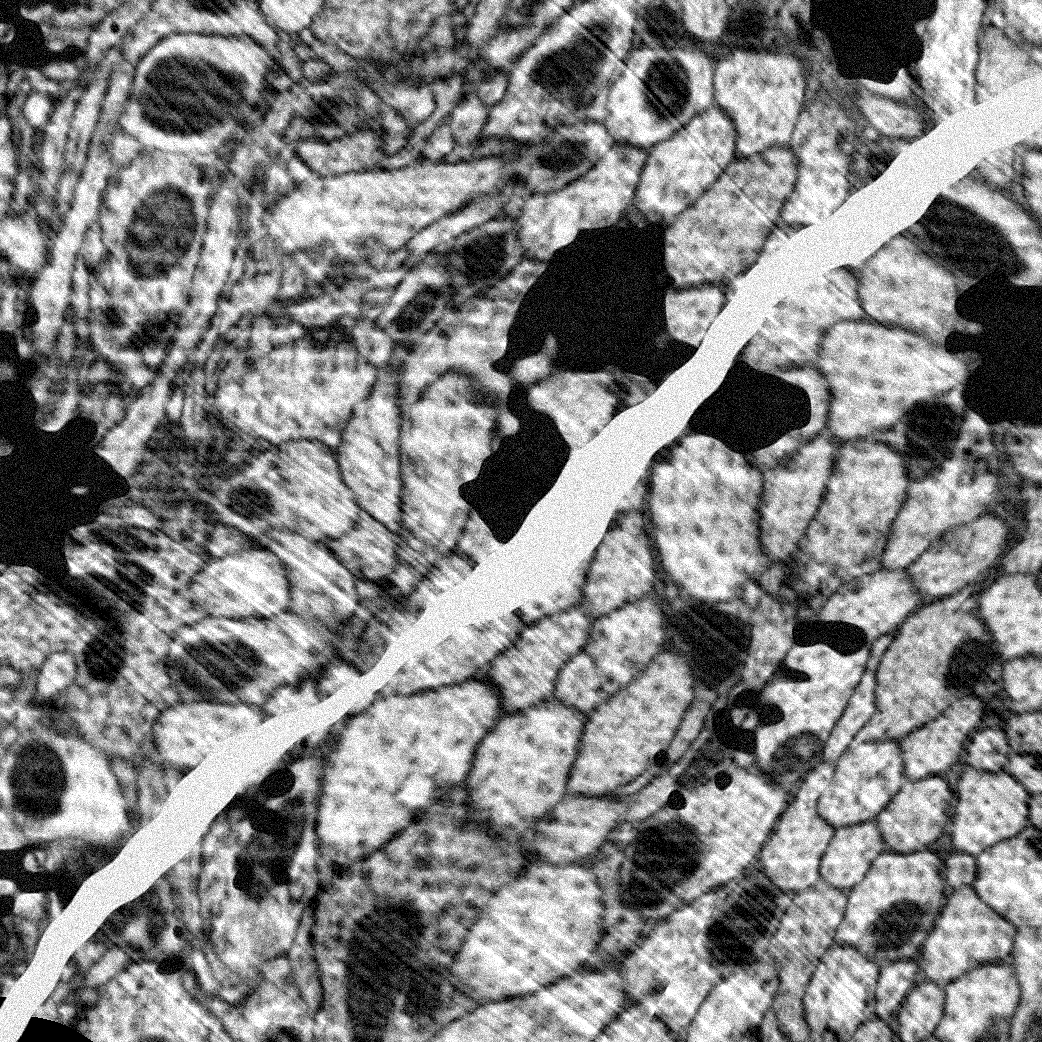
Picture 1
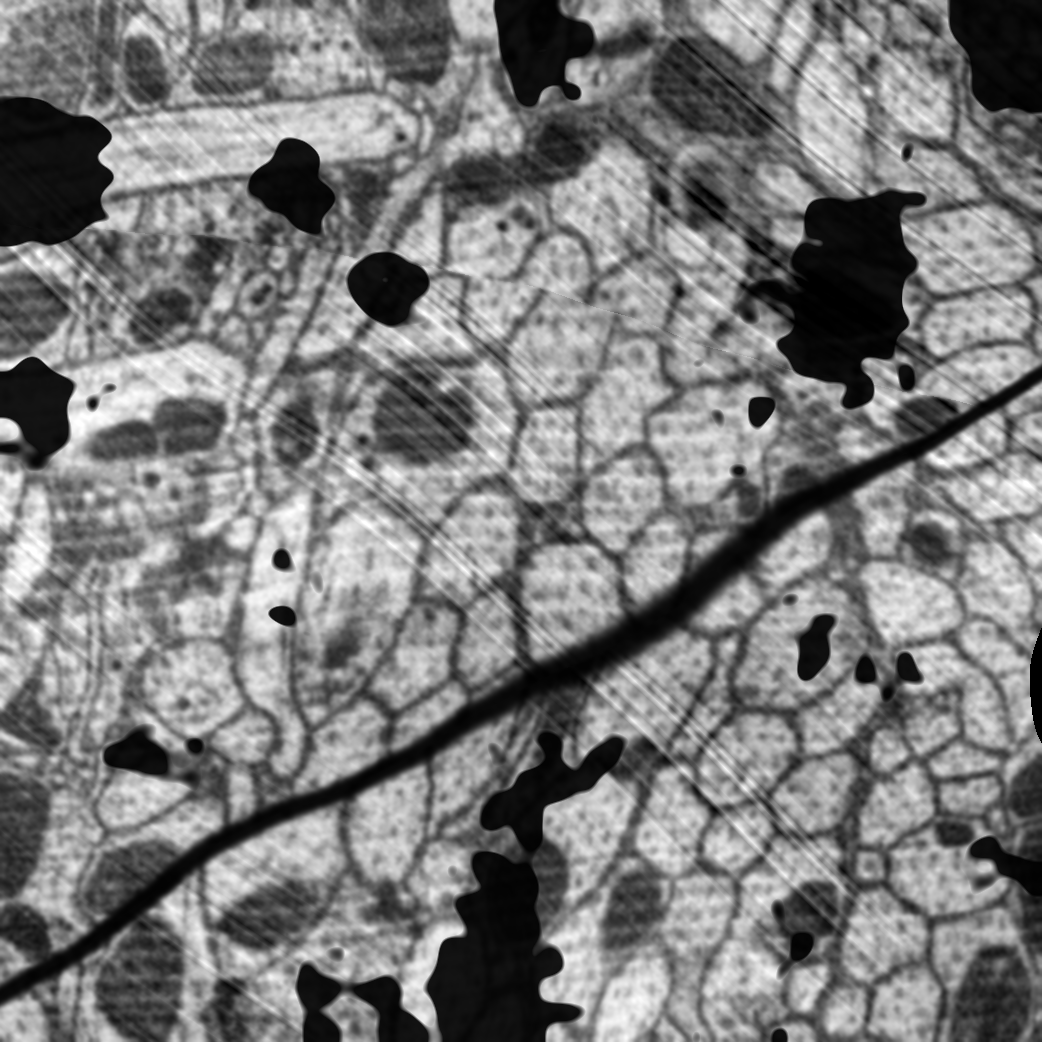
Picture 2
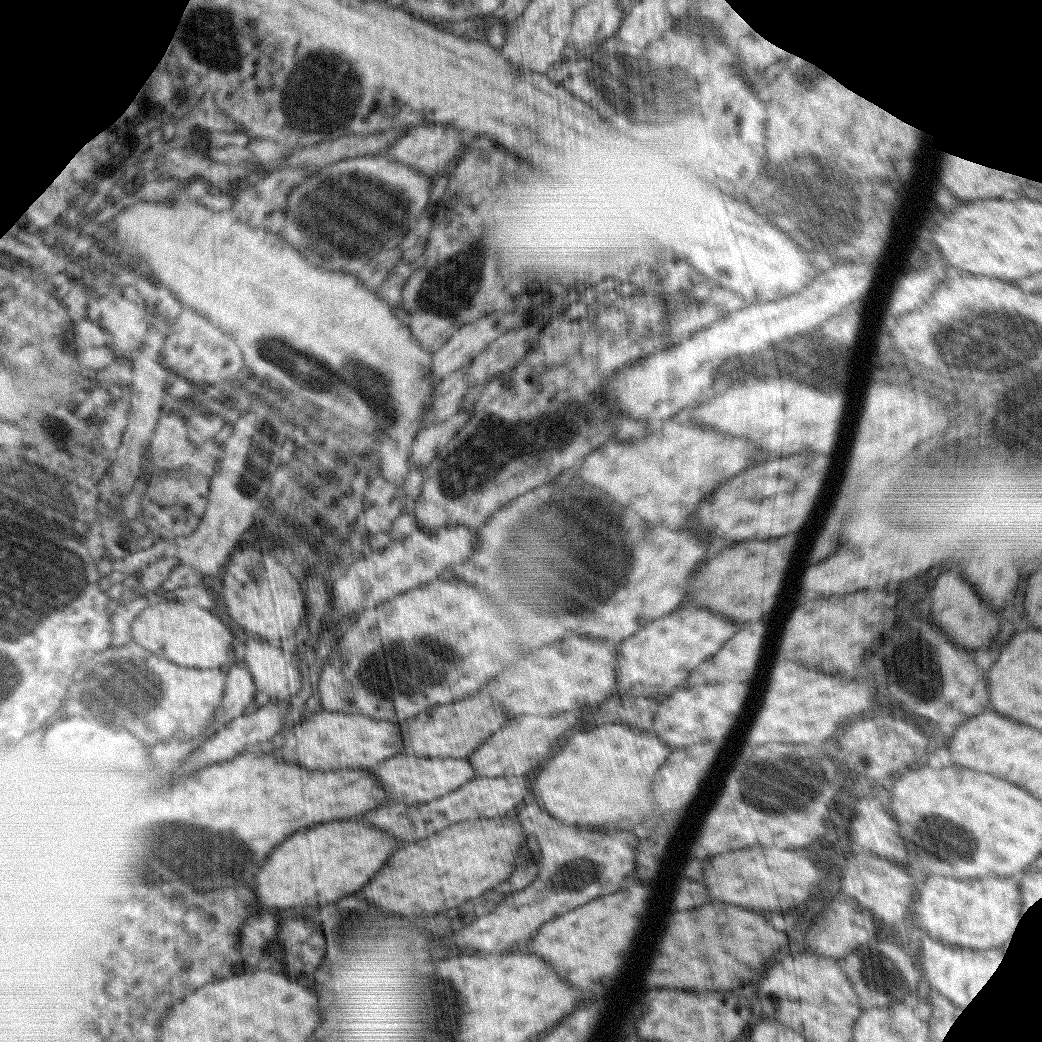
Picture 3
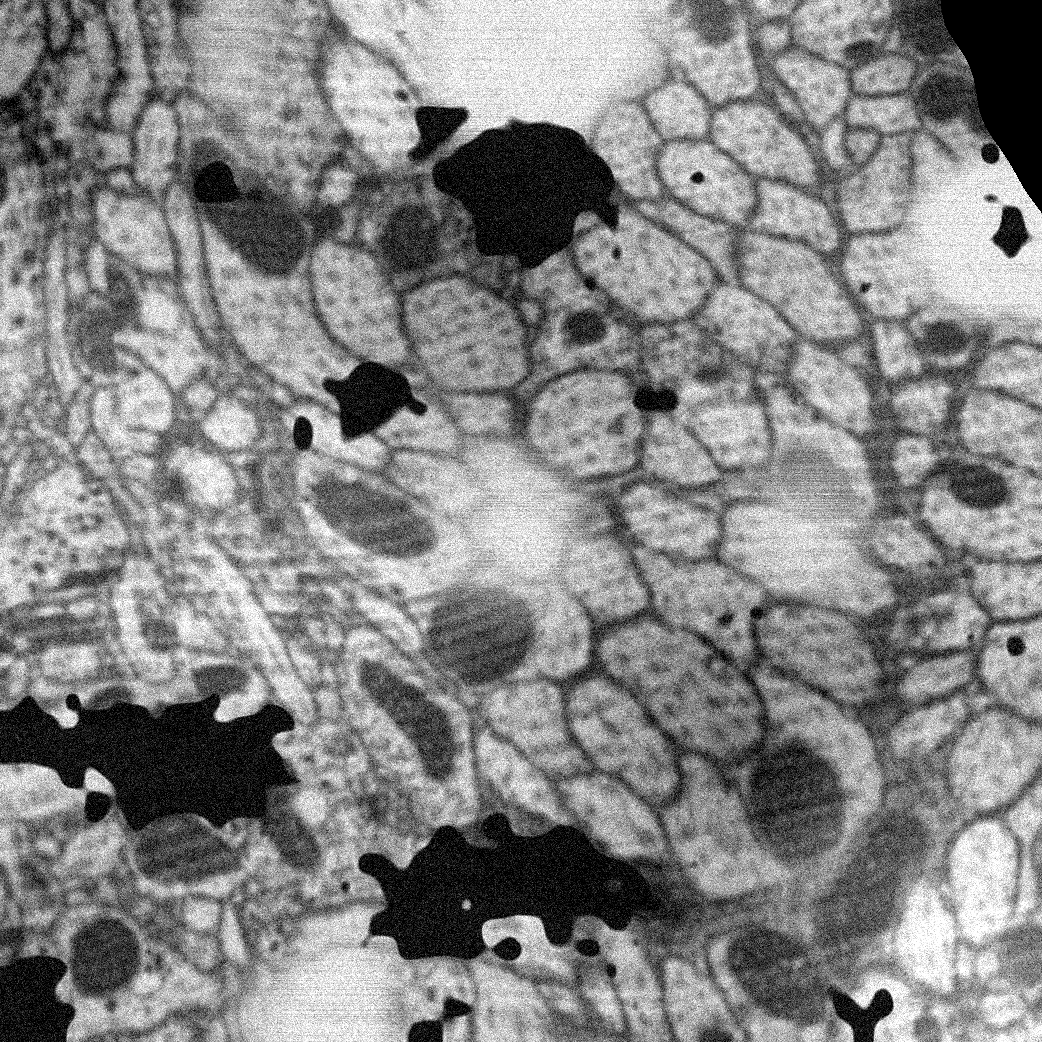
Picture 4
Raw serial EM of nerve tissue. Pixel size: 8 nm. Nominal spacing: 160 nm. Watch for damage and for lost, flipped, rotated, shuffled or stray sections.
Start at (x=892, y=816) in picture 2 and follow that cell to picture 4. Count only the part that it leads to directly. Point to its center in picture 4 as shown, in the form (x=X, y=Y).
(x=821, y=90)

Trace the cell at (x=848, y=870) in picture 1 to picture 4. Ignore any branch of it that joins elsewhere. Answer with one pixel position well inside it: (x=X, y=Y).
(x=675, y=110)

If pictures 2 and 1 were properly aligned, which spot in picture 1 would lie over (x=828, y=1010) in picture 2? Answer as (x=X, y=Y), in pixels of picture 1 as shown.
(x=916, y=1011)

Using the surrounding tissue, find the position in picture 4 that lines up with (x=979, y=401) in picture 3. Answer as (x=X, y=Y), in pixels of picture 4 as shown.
(x=774, y=903)

